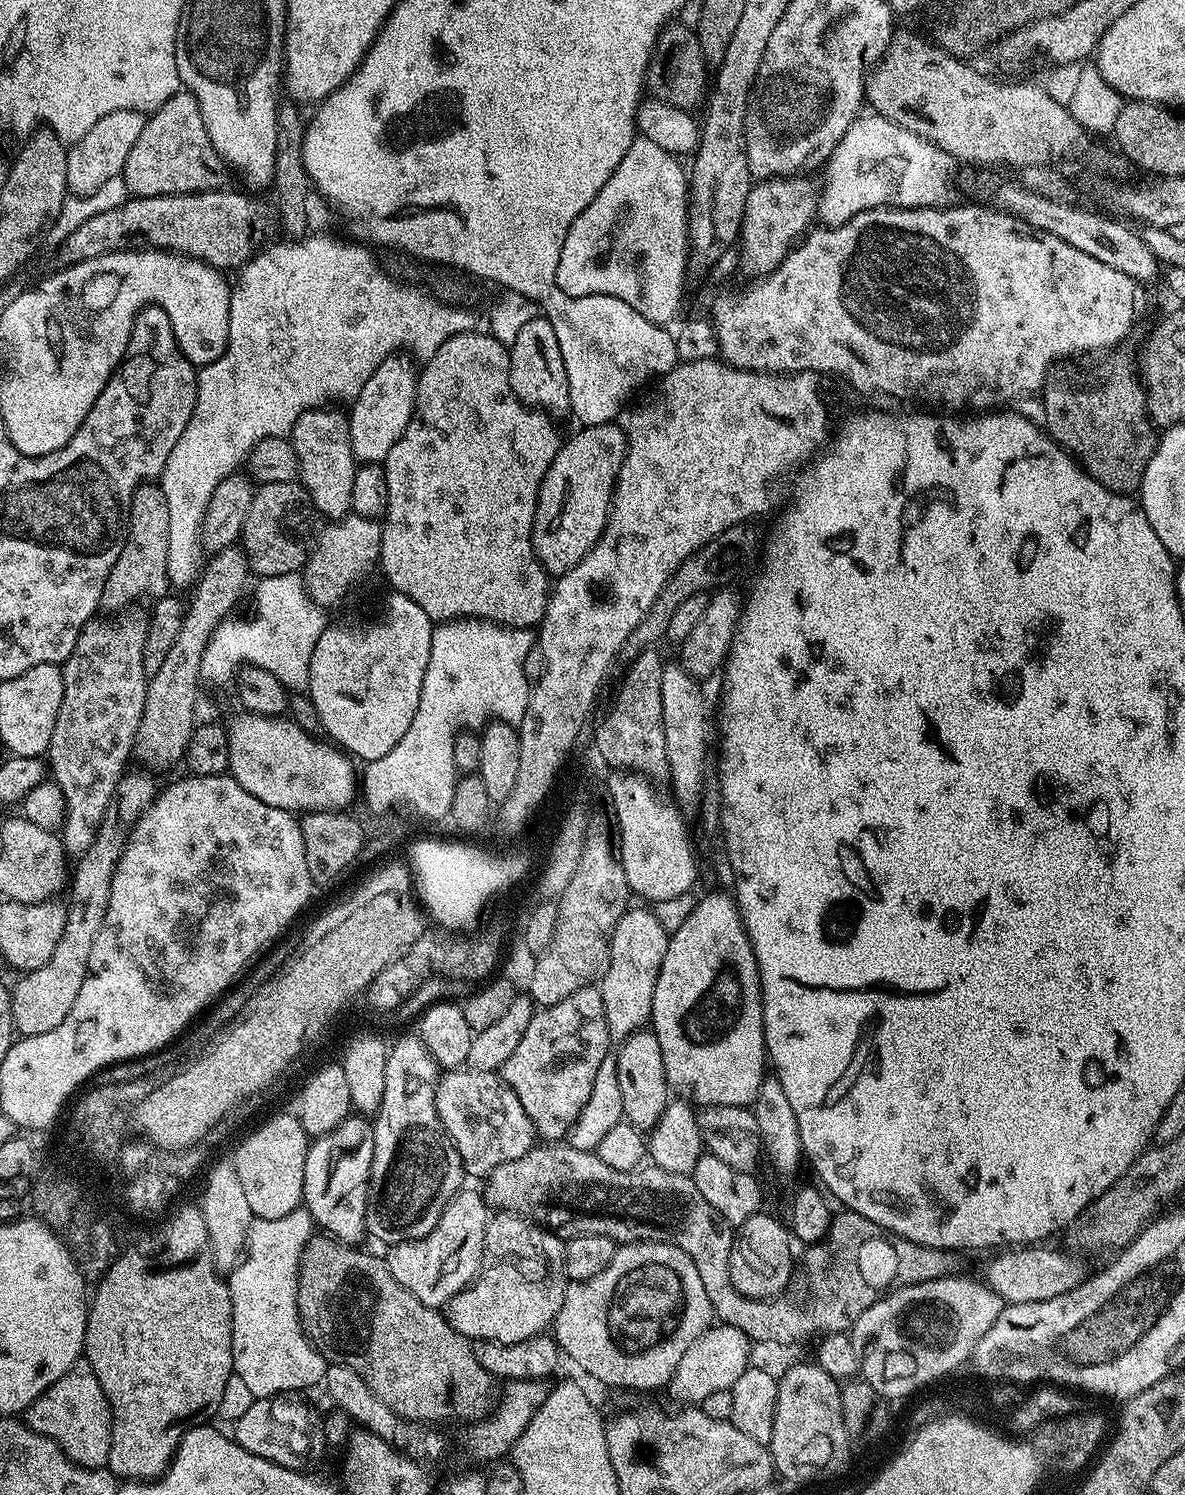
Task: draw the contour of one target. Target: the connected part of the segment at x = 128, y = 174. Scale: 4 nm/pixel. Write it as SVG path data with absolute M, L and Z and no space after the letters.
M181 90L145 119L142 134L126 158L122 181L132 196L182 196L223 189L228 176L228 165L206 134L198 102L191 92Z

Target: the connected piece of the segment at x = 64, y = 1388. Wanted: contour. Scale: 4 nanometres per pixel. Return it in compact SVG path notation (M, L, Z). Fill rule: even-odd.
M78 1362L69 1372L62 1374L54 1386L46 1389L30 1407L24 1409L22 1419L30 1430L53 1440L75 1464L84 1468L103 1468L107 1465L112 1437L112 1407L102 1390L102 1382L98 1382L98 1374L94 1374L86 1362Z

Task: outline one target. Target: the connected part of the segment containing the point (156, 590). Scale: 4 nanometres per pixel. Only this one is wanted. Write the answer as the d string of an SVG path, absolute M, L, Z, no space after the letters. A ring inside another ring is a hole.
M145 482L137 488L130 502L130 514L126 525L126 535L122 554L118 562L110 566L106 586L102 586L100 608L108 614L120 614L131 604L144 600L147 596L159 598L169 595L168 555L170 554L170 512L164 505L164 495L159 483Z

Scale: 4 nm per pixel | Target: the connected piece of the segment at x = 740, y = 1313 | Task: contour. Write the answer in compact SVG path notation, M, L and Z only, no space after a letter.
M544 1142L533 1146L526 1154L522 1154L522 1158L514 1158L514 1162L502 1162L502 1166L498 1166L486 1177L485 1184L488 1185L482 1188L482 1195L493 1209L527 1217L551 1229L561 1238L602 1234L616 1241L617 1245L649 1240L682 1250L694 1262L698 1278L702 1278L702 1287L706 1290L706 1298L710 1298L713 1317L721 1324L734 1326L734 1330L742 1330L742 1334L746 1334L757 1345L792 1344L814 1332L847 1333L856 1325L858 1318L866 1314L870 1306L874 1306L874 1302L887 1296L897 1286L921 1284L953 1275L960 1264L956 1257L959 1255L955 1251L899 1239L885 1228L870 1222L870 1218L862 1218L862 1214L843 1210L833 1215L832 1225L817 1244L807 1245L803 1249L804 1261L801 1264L799 1261L798 1275L787 1290L770 1300L751 1300L738 1294L734 1290L734 1282L730 1282L733 1225L726 1223L722 1214L718 1214L718 1210L714 1210L714 1206L710 1206L710 1202L698 1194L698 1186L694 1186L691 1175L674 1174L655 1166L641 1166L629 1172L614 1170L606 1166L606 1162L602 1162L595 1151L571 1148L568 1142Z

